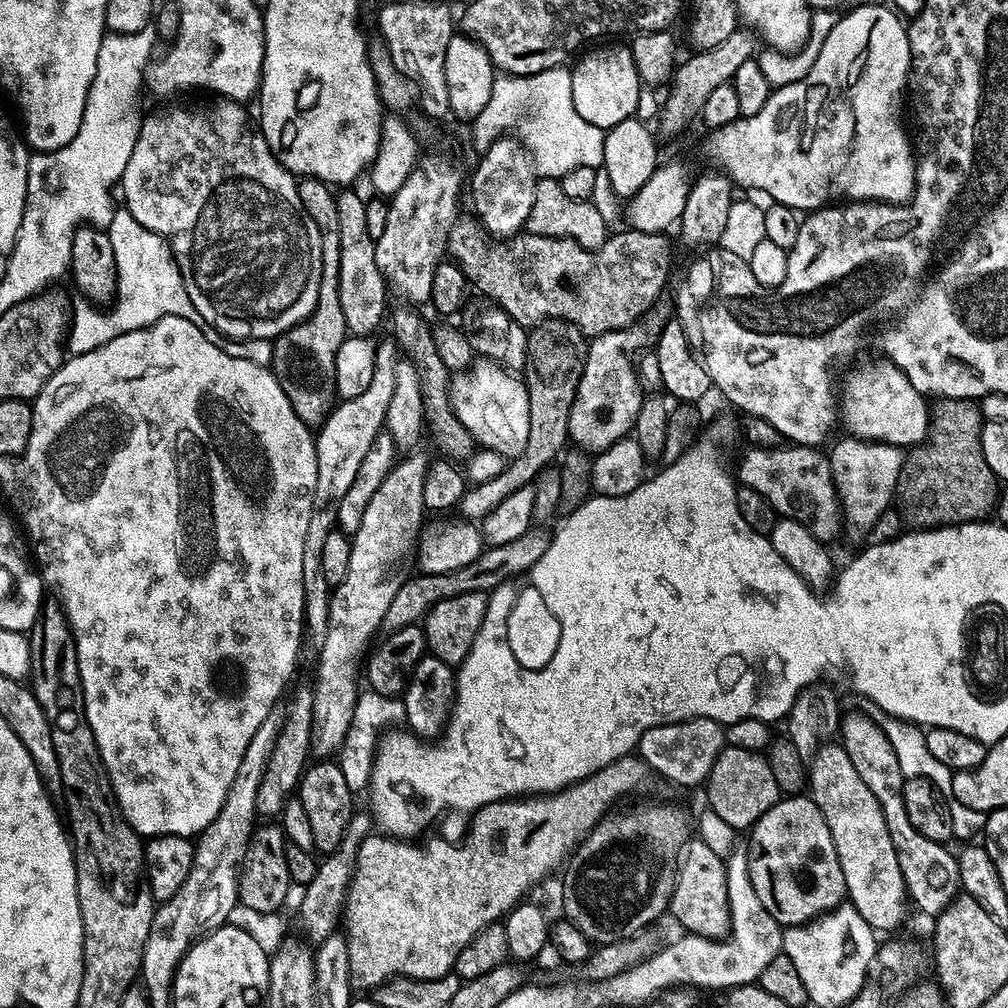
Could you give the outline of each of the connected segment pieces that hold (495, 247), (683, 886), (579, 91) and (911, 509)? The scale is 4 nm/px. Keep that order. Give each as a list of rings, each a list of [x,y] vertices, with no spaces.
[[[479,219],[459,220],[451,225],[453,228],[449,232],[447,229],[447,255],[463,270],[469,285],[485,292],[488,295],[485,297],[491,303],[505,308],[509,316],[525,326],[535,326],[553,316],[558,320],[569,320],[588,338],[624,328],[657,303],[672,264],[672,246],[665,233],[628,228],[617,236],[616,233],[609,235],[600,248],[590,249],[583,248],[565,236],[539,236],[524,230],[497,239],[500,240],[497,244],[488,244],[489,233]]]
[[[689,839],[678,865],[676,885],[672,891],[670,916],[681,924],[685,933],[705,936],[708,940],[724,940],[732,930],[732,908],[728,904],[728,865],[704,840]]]
[[[612,44],[609,48],[589,47],[584,57],[571,69],[574,110],[594,126],[609,130],[624,119],[637,115],[642,85],[634,66],[631,47]]]
[[[940,398],[931,405],[928,437],[905,455],[904,469],[896,483],[895,499],[912,530],[970,524],[993,515],[1002,491],[994,470],[982,454],[982,430],[986,421],[979,403]]]

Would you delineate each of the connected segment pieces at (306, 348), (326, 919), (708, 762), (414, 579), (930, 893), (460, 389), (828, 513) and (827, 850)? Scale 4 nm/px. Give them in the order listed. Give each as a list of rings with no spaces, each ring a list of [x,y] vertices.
[[[304,178],[297,183],[296,189],[298,190],[298,198],[302,198],[302,202],[306,206],[310,218],[314,218],[314,222],[318,226],[322,237],[320,255],[318,257],[319,263],[322,265],[318,272],[320,293],[318,294],[316,308],[302,323],[295,324],[290,330],[286,330],[280,336],[275,337],[274,343],[272,344],[272,361],[270,367],[274,375],[278,378],[282,390],[286,390],[286,398],[290,398],[290,402],[294,406],[298,418],[302,418],[302,422],[306,425],[320,426],[327,419],[329,413],[332,412],[338,400],[336,355],[345,337],[349,335],[346,318],[342,316],[342,302],[338,300],[338,268],[340,266],[338,206],[336,205],[336,196],[334,195],[333,189],[325,184],[323,180]]]
[[[357,811],[353,815],[342,843],[334,852],[327,853],[317,863],[314,882],[310,882],[303,889],[304,897],[300,900],[300,909],[297,910],[296,916],[300,919],[301,934],[299,933],[299,935],[309,945],[318,946],[337,931],[338,917],[343,913],[344,900],[348,897],[348,884],[352,880],[353,872],[356,871],[356,852],[360,848],[361,842],[374,828],[373,817],[367,811],[364,812]]]
[[[694,718],[683,720],[677,724],[654,726],[642,734],[638,745],[638,755],[645,761],[647,767],[673,780],[676,784],[700,784],[708,779],[710,770],[718,758],[718,754],[726,747],[726,728],[710,718]]]
[[[533,526],[528,528],[520,538],[516,538],[511,542],[503,543],[498,547],[485,547],[478,558],[467,566],[459,567],[458,570],[434,575],[420,572],[410,576],[407,582],[399,587],[397,594],[394,594],[393,601],[387,607],[383,627],[387,631],[404,628],[408,624],[417,623],[420,619],[423,619],[429,609],[439,601],[448,597],[456,597],[458,594],[490,592],[497,585],[507,583],[510,579],[513,579],[513,575],[516,576],[522,572],[531,571],[531,568],[537,564],[538,559],[546,554],[553,538],[553,533],[544,528],[547,527]]]
[[[852,712],[849,716],[847,713],[841,719],[838,736],[846,754],[850,754],[850,762],[854,762],[854,770],[858,770],[862,782],[870,786],[870,794],[874,794],[874,798],[878,798],[878,806],[882,806],[882,818],[886,818],[886,830],[890,830],[890,842],[894,842],[894,850],[898,854],[907,897],[929,918],[939,916],[952,900],[961,895],[960,864],[944,849],[947,847],[941,841],[926,838],[916,829],[914,822],[910,822],[904,801],[906,777],[898,764],[898,754],[894,754],[894,746],[890,746],[890,738],[886,738],[879,723],[875,724],[860,712]]]
[[[495,362],[473,363],[467,370],[457,371],[451,377],[451,404],[458,420],[470,432],[477,445],[493,448],[505,458],[515,458],[522,454],[526,437],[530,435],[530,398],[528,387],[519,375]]]
[[[749,447],[747,451],[740,460],[740,476],[738,472],[738,480],[743,487],[758,490],[758,494],[762,494],[762,498],[774,506],[777,517],[800,522],[818,540],[831,542],[839,534],[842,529],[840,499],[836,496],[828,456],[820,453],[819,447]]]
[[[808,794],[785,795],[750,829],[752,837],[748,840],[746,855],[748,857],[748,873],[754,886],[754,894],[770,910],[770,914],[781,926],[807,924],[837,908],[846,900],[846,878],[842,878],[842,862],[838,862],[838,850],[834,850],[834,838],[830,838],[830,826],[826,826],[826,818],[822,818],[822,810]]]

